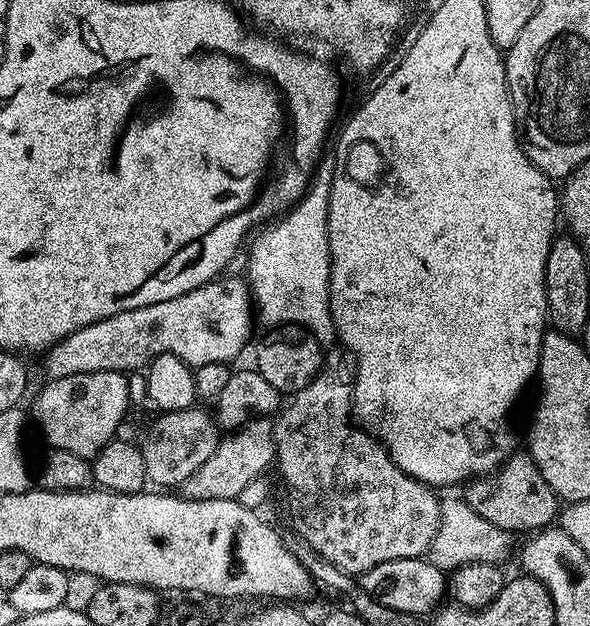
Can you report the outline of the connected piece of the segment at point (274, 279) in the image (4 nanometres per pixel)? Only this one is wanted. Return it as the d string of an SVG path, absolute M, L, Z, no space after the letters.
M318 164L301 200L289 212L282 213L272 223L266 224L252 238L253 246L252 241L248 246L247 284L255 306L256 320L274 327L301 325L308 336L322 347L337 341L329 306L331 255L327 235L327 207L332 181L332 164Z

